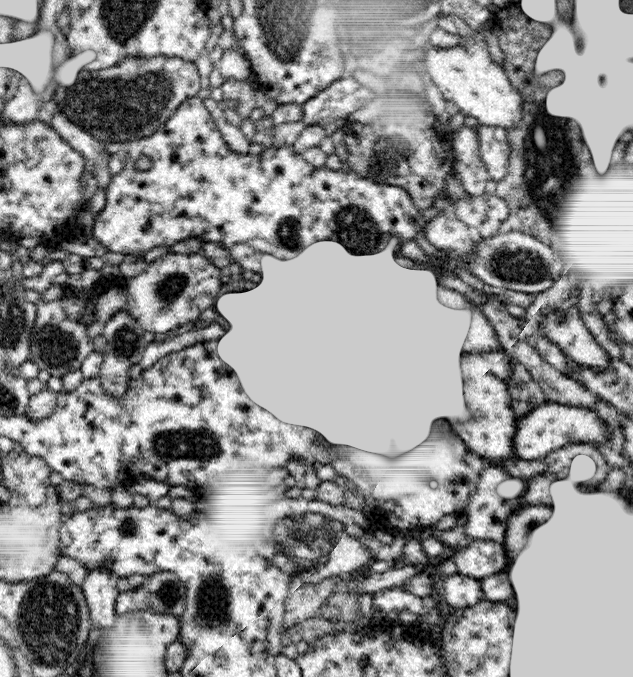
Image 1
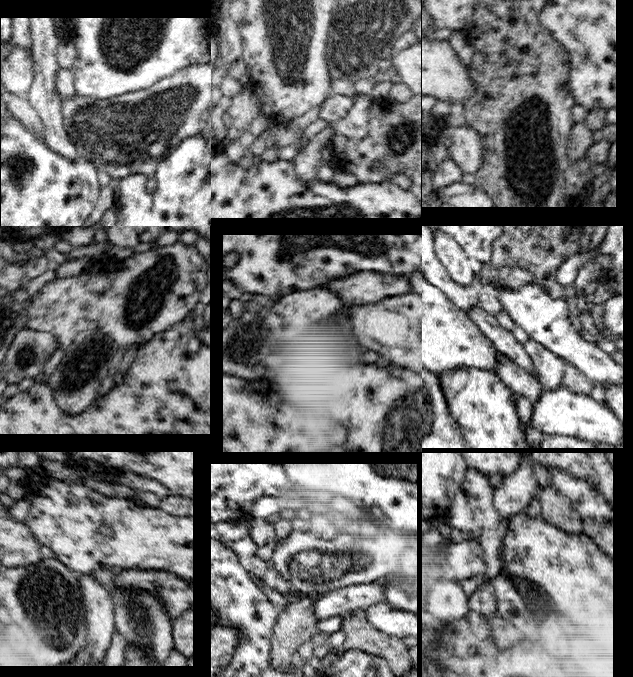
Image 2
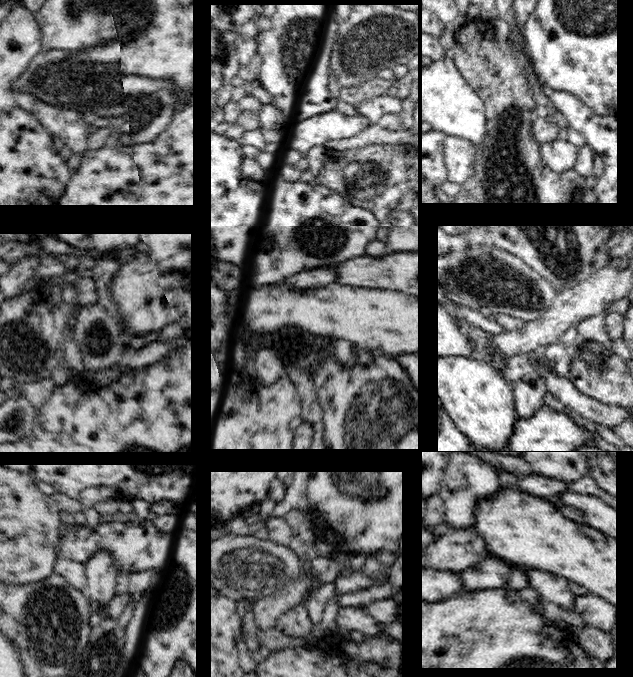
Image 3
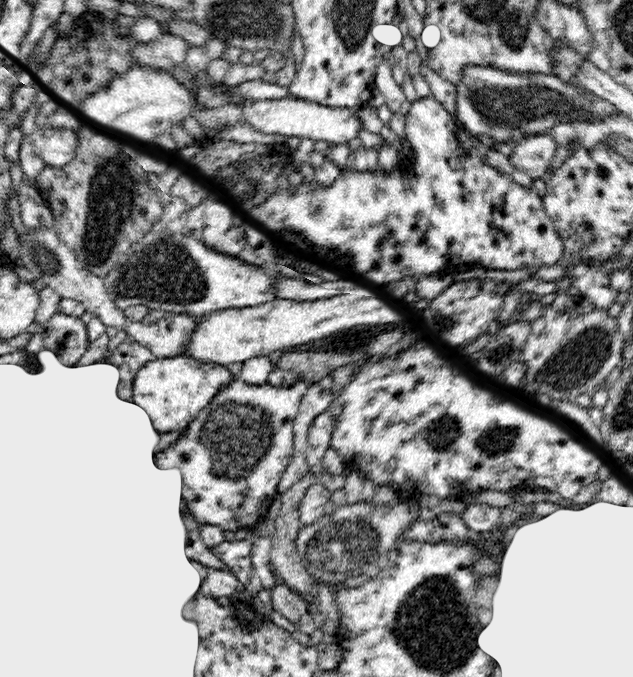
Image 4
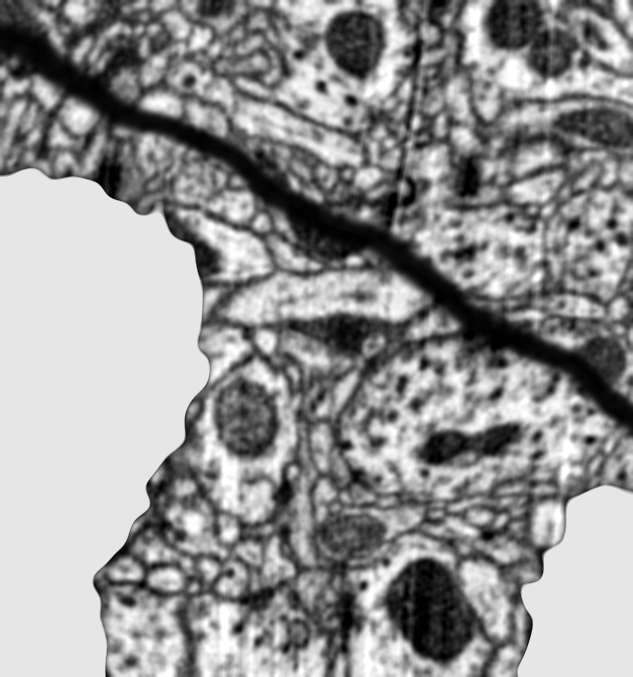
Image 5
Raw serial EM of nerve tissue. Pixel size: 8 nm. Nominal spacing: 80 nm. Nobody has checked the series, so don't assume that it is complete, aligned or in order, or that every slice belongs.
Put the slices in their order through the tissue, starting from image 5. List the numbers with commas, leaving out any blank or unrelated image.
5, 4, 3, 1, 2

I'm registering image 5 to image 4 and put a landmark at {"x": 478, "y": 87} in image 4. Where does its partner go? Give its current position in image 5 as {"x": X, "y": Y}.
{"x": 503, "y": 119}

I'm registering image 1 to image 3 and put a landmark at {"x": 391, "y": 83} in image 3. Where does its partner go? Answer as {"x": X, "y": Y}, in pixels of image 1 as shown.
{"x": 409, "y": 41}

